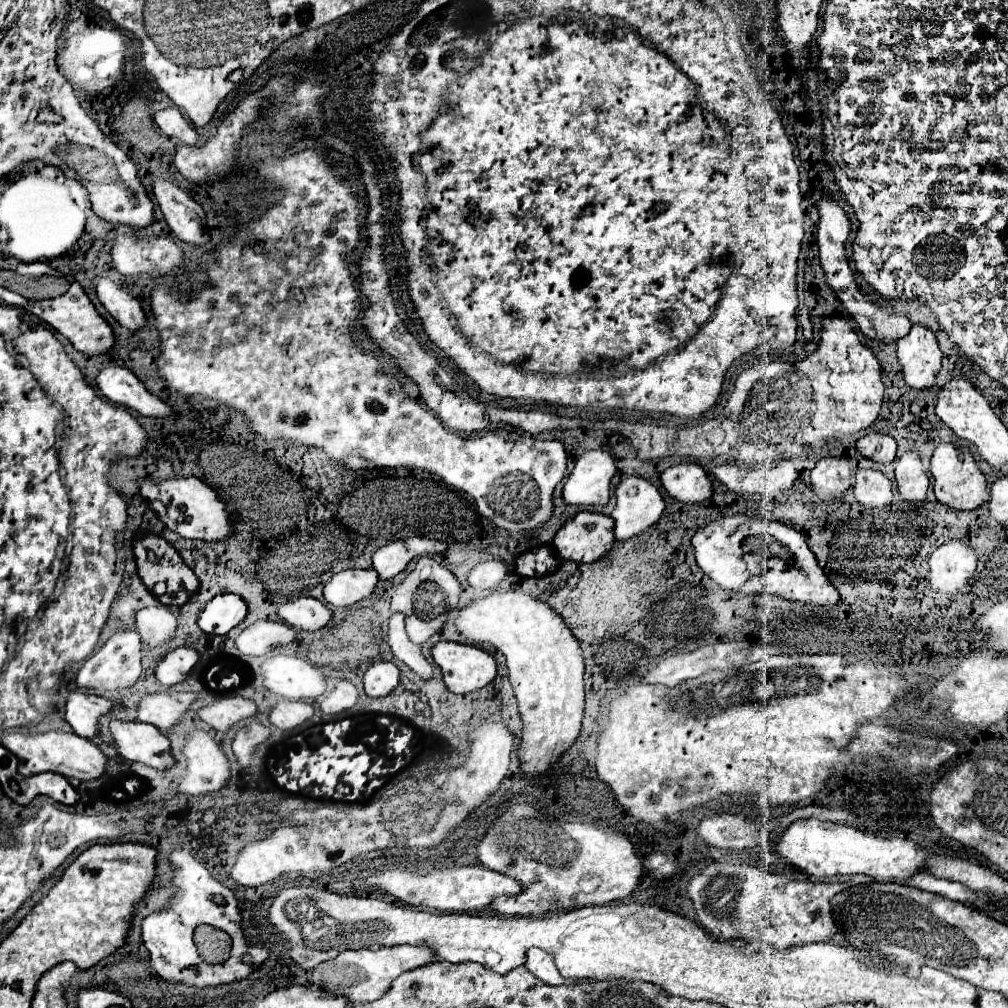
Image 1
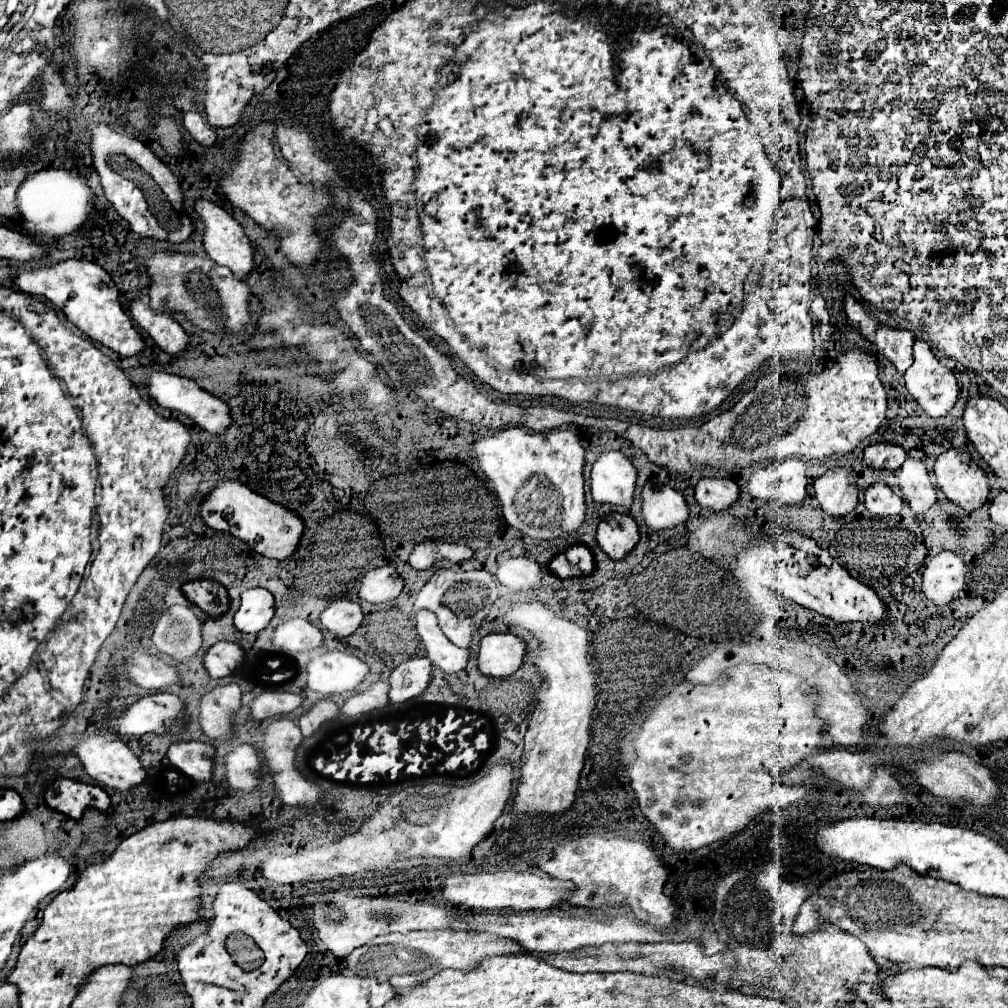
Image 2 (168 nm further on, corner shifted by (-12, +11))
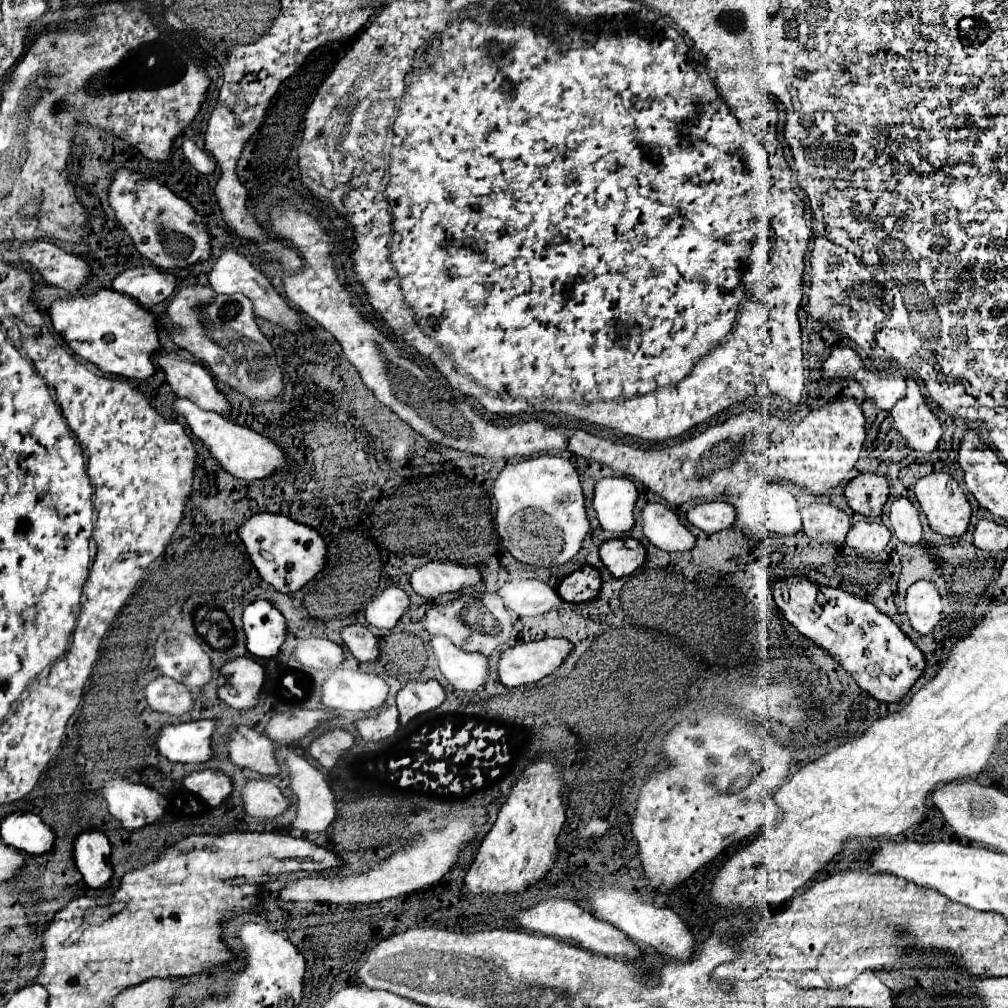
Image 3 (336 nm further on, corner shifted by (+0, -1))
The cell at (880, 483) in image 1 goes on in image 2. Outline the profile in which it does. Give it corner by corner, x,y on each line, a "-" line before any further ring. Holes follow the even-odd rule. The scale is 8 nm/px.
875,483
865,489
865,507
869,517
893,517
901,511
903,499
885,483

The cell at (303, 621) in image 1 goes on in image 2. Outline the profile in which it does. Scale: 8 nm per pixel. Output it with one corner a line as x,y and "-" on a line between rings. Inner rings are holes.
333,599
325,611
321,611
319,621
321,625
335,633
337,637
347,637
351,635
363,619
363,611
359,603
349,601
349,599

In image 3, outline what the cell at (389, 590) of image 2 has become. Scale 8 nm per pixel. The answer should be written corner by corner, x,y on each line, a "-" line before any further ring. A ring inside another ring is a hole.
389,587
367,605
365,617
373,627
381,631
391,631
409,609
409,605
409,595
403,589

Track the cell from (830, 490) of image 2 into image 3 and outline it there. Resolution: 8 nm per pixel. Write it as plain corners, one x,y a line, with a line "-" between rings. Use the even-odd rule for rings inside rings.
813,501
807,509
801,509
801,517
803,533
819,543
841,545
851,529
851,517
845,511
821,501

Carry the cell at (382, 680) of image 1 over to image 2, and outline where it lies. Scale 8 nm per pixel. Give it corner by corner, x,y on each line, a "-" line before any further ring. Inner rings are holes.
411,657
399,663
389,675
389,701
403,703
417,697
431,681
431,663
425,657

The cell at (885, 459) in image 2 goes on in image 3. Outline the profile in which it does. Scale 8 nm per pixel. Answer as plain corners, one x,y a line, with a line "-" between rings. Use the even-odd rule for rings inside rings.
875,473
857,475
853,481
849,481
849,485
845,489
847,489
845,491
847,505
855,513
863,513
865,517
881,515
883,505
889,497
887,479
883,475
875,475

